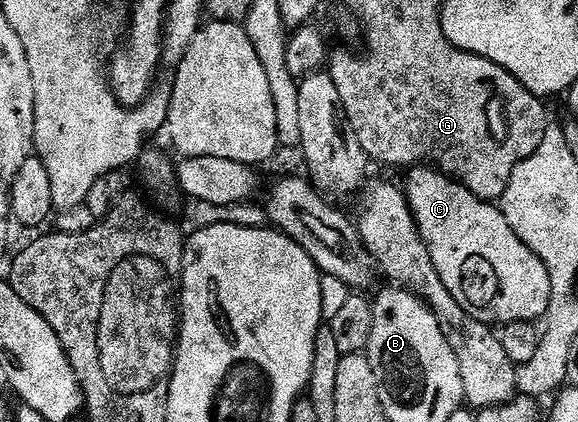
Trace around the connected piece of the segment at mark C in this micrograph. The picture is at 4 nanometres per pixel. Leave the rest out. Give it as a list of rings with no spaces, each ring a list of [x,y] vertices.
[[[416,166],[410,169],[407,180],[407,188],[405,187],[405,195],[407,197],[407,205],[411,208],[411,215],[414,217],[415,226],[418,228],[418,236],[422,240],[422,244],[426,248],[428,256],[431,257],[431,268],[433,272],[439,275],[439,280],[443,283],[443,288],[449,295],[455,299],[455,304],[467,316],[472,316],[479,324],[501,324],[500,326],[508,325],[526,325],[526,320],[542,321],[547,315],[547,308],[551,305],[551,283],[549,276],[545,270],[545,266],[541,263],[525,247],[521,241],[513,234],[513,230],[508,224],[503,222],[502,211],[494,203],[479,200],[468,192],[467,189],[462,188],[460,184],[456,184],[454,180],[443,175],[442,172],[434,170],[429,166]]]

